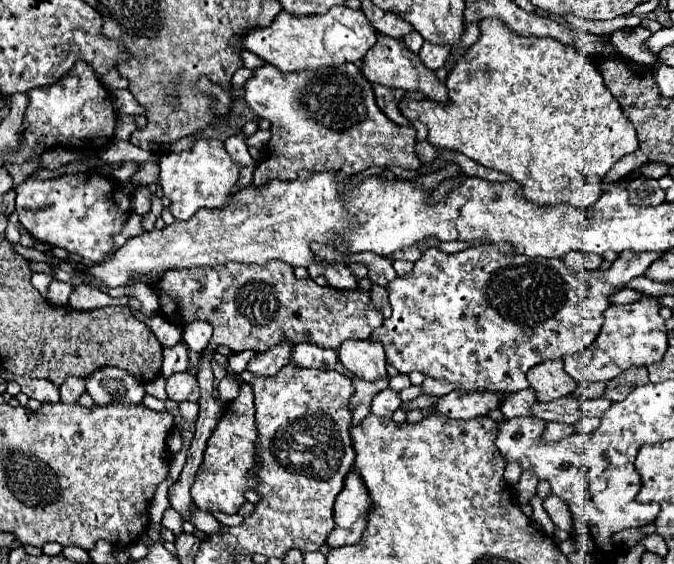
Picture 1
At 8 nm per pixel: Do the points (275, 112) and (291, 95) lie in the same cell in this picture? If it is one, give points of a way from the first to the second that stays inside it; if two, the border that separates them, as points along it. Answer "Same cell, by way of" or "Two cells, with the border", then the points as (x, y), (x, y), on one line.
Same cell, by way of (281, 102)

